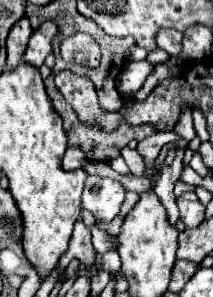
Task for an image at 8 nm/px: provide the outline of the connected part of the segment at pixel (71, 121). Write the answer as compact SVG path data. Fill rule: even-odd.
M55 55L55 67L53 67L53 75L45 81L45 87L47 87L47 93L49 93L49 97L51 97L51 101L53 101L53 107L57 109L57 113L65 119L65 133L67 133L67 137L69 137L69 143L73 143L73 145L81 145L81 149L85 151L85 155L91 159L91 161L111 161L111 159L115 159L115 157L119 157L119 151L131 141L131 139L137 139L137 141L141 141L141 139L145 139L145 137L149 137L149 135L153 135L155 133L155 129L151 127L151 125L139 125L139 127L129 127L129 125L125 125L125 123L121 123L113 133L103 133L103 131L99 131L97 127L87 127L85 123L81 123L81 119L77 117L77 113L73 111L73 107L69 105L69 103L65 103L65 99L61 97L61 93L59 93L59 89L55 87L55 83L53 83L53 77L61 71L61 69L69 69L69 63L65 63L63 59L61 59L61 55Z

